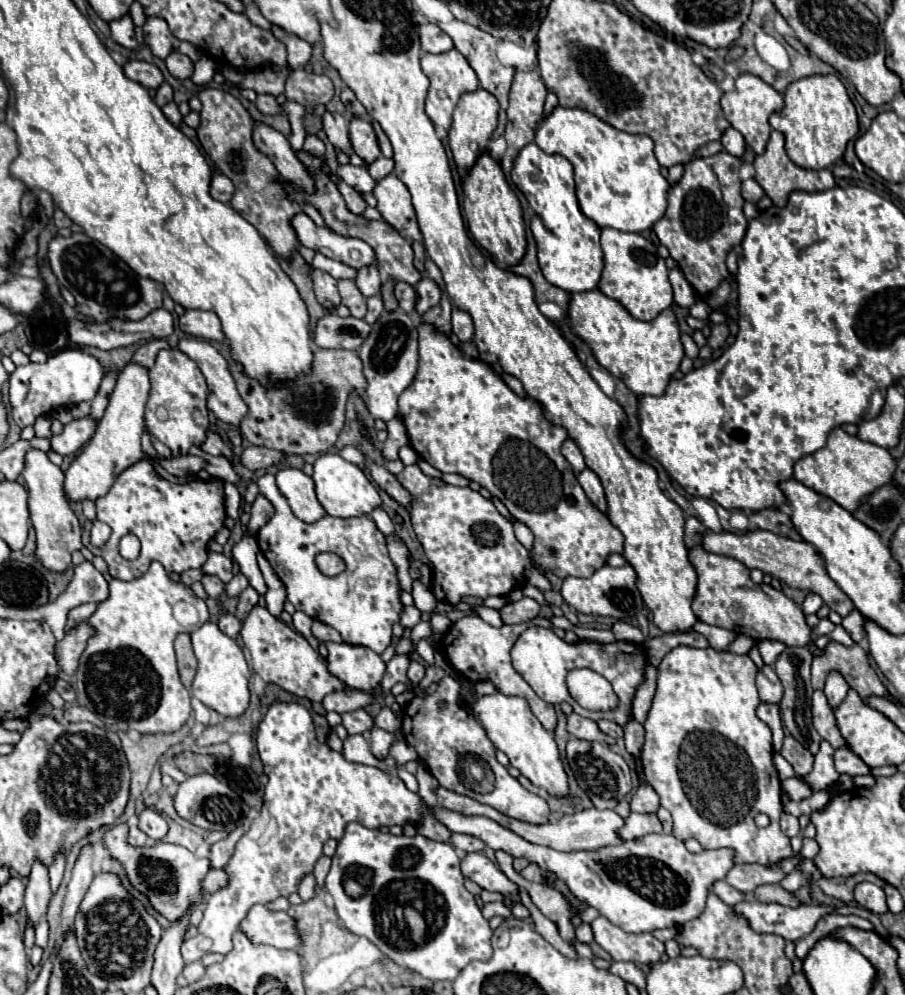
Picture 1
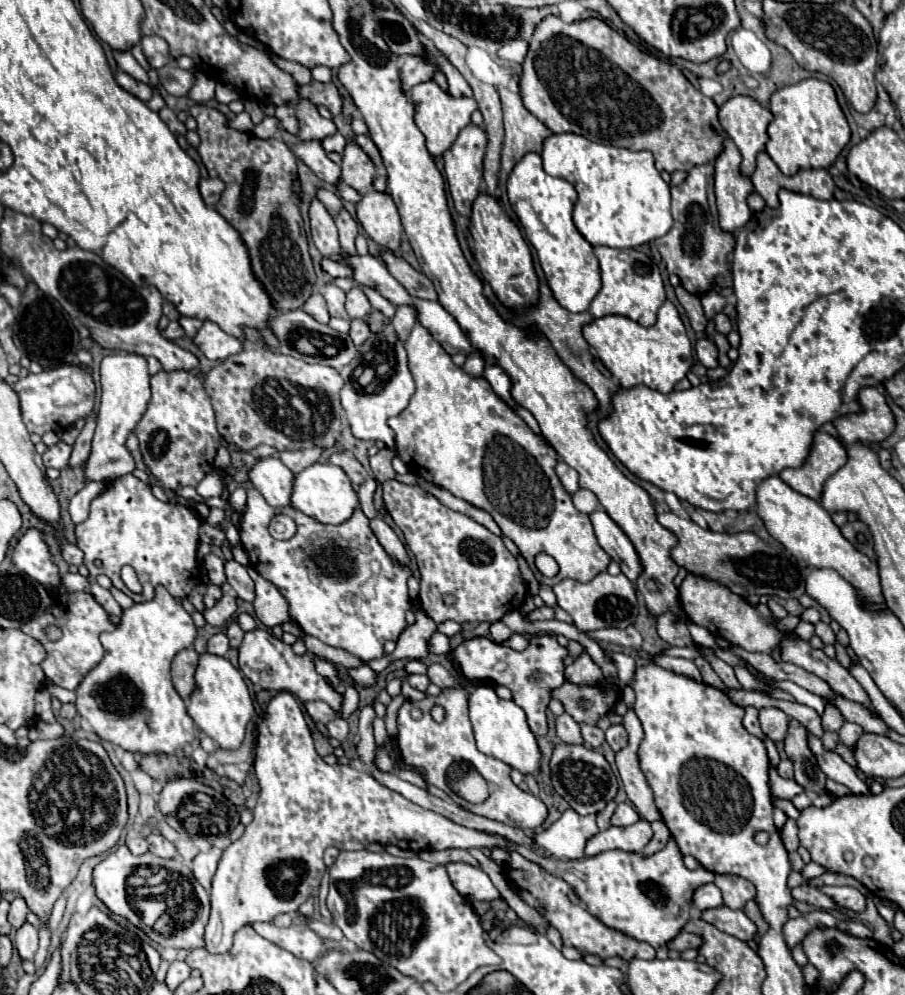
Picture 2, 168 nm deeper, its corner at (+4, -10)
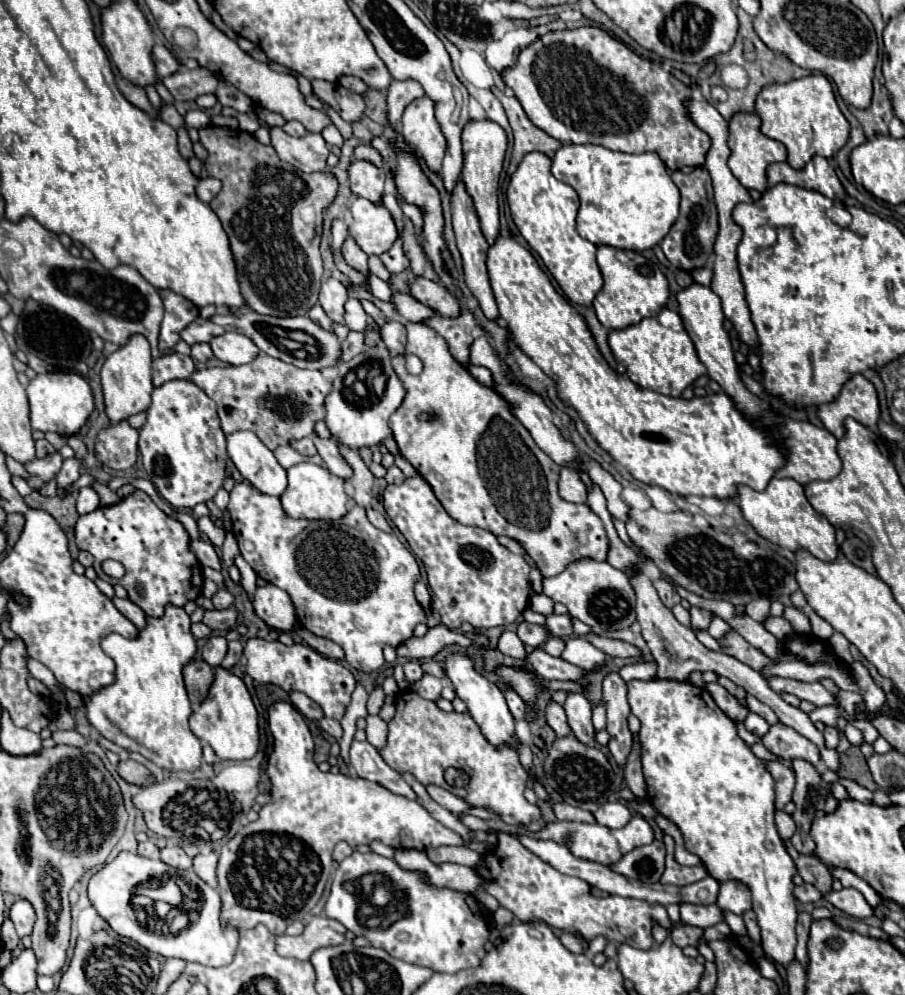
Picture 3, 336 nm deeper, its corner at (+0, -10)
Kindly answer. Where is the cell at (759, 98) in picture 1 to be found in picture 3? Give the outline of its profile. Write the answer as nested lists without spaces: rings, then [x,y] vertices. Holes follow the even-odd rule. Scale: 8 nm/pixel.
[[[753,113],[747,115],[735,115],[729,123],[729,169],[731,173],[741,181],[743,187],[747,189],[757,189],[757,191],[767,191],[767,167],[771,163],[787,161],[787,147],[775,139],[765,137],[759,131],[759,117]]]

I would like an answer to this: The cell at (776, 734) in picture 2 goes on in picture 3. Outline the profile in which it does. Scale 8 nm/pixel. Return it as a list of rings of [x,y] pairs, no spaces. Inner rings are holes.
[[[783,723],[773,725],[769,729],[769,733],[761,739],[761,743],[777,759],[803,759],[803,761],[811,763],[813,767],[817,767],[821,763],[819,747]]]

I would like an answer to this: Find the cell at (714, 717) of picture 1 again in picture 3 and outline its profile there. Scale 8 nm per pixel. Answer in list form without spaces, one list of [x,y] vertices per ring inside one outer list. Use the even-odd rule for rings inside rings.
[[[663,679],[629,681],[629,705],[633,715],[641,721],[641,763],[647,781],[649,803],[673,821],[683,833],[685,849],[695,853],[707,867],[709,875],[717,881],[735,879],[745,883],[753,893],[753,911],[761,927],[761,945],[765,953],[779,965],[787,965],[795,957],[795,925],[797,909],[793,897],[795,863],[789,857],[777,829],[775,829],[775,781],[763,767],[749,745],[737,735],[735,721],[731,721],[713,701],[703,687],[691,683],[663,683]]]

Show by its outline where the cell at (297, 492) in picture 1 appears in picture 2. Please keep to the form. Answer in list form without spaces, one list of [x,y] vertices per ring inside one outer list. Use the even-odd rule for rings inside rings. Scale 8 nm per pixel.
[[[275,457],[261,459],[249,473],[255,489],[261,491],[265,501],[273,507],[289,507],[295,475]]]

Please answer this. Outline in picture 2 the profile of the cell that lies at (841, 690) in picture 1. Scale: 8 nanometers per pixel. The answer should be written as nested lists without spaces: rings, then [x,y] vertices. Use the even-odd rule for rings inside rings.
[[[825,701],[825,711],[823,711],[821,719],[823,719],[823,729],[825,731],[839,731],[841,725],[845,723],[841,711],[831,701]]]

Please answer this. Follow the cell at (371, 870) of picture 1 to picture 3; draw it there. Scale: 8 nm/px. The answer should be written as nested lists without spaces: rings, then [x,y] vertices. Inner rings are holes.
[[[353,851],[339,863],[325,915],[343,923],[351,933],[367,937],[373,947],[381,947],[397,959],[439,973],[477,967],[485,957],[483,945],[489,931],[475,897],[451,889],[427,887],[423,875],[403,871],[393,859],[377,853]],[[401,933],[409,937],[401,939]]]

